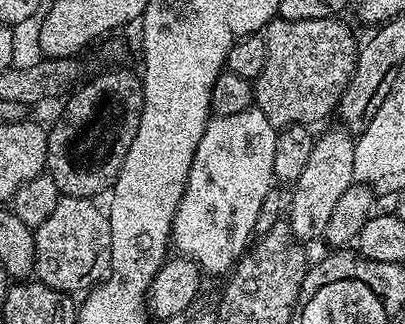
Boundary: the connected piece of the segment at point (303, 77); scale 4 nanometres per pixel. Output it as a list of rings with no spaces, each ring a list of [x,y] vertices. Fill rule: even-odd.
[[[276,18],[267,25],[265,70],[253,82],[254,107],[262,110],[276,130],[291,124],[314,125],[314,120],[323,120],[338,109],[339,99],[353,78],[361,47],[360,41],[355,41],[354,34],[341,21],[339,18]]]

